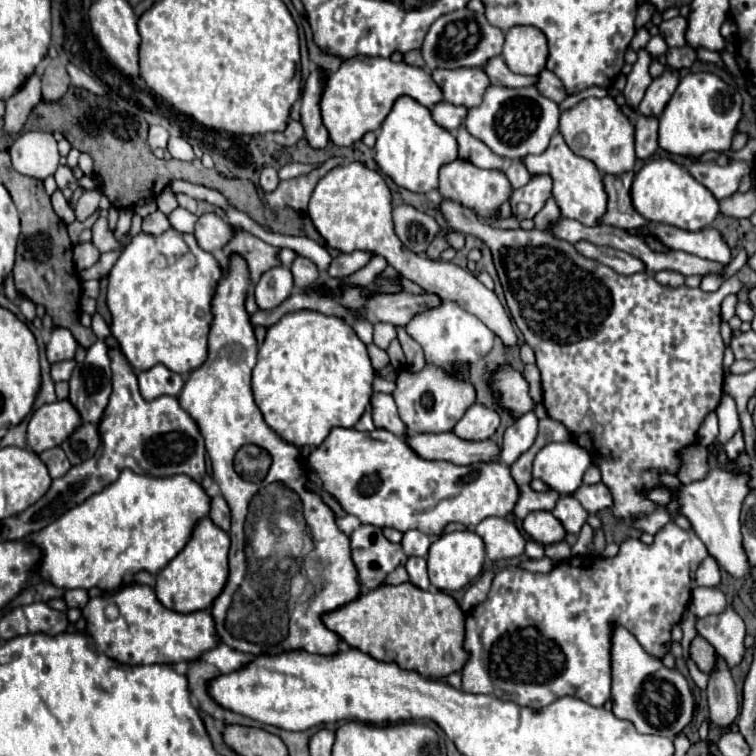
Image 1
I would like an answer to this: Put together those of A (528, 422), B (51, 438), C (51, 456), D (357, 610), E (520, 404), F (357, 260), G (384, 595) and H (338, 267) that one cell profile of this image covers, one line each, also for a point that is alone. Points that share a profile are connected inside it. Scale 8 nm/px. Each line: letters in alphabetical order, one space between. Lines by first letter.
A
B
C
D G
E
F H

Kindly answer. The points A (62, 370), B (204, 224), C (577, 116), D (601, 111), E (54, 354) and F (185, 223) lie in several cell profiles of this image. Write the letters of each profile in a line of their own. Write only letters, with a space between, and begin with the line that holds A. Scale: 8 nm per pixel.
A
B
C D
E
F

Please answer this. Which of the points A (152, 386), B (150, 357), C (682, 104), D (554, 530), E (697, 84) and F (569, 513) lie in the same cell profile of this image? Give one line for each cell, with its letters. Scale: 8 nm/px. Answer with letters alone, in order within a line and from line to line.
A
B
C E
D
F

